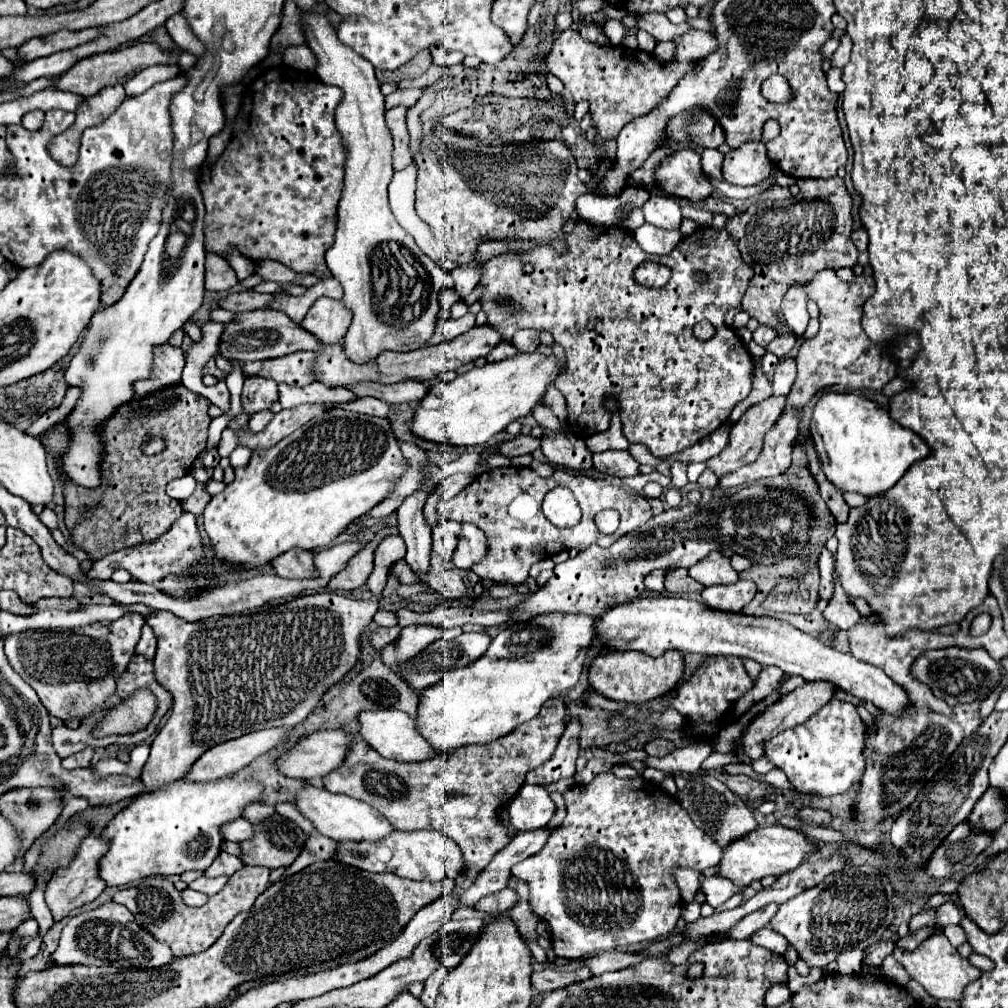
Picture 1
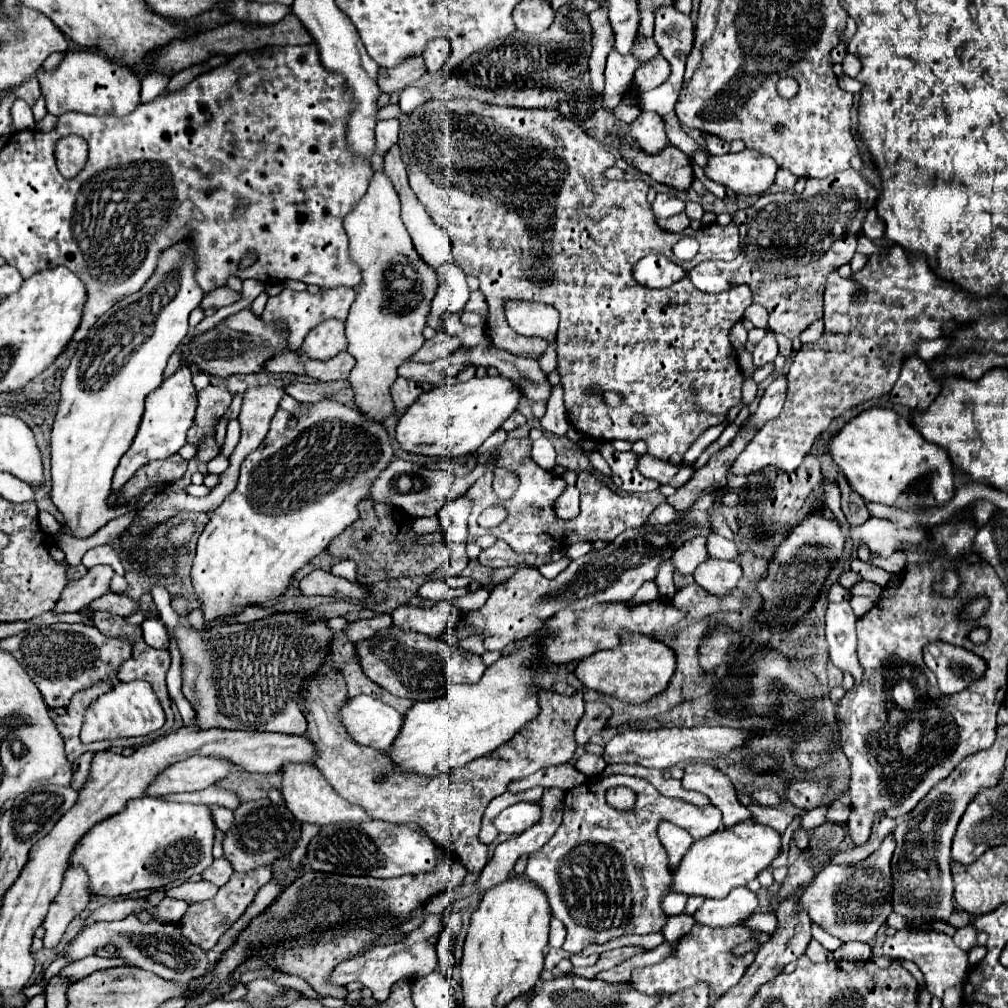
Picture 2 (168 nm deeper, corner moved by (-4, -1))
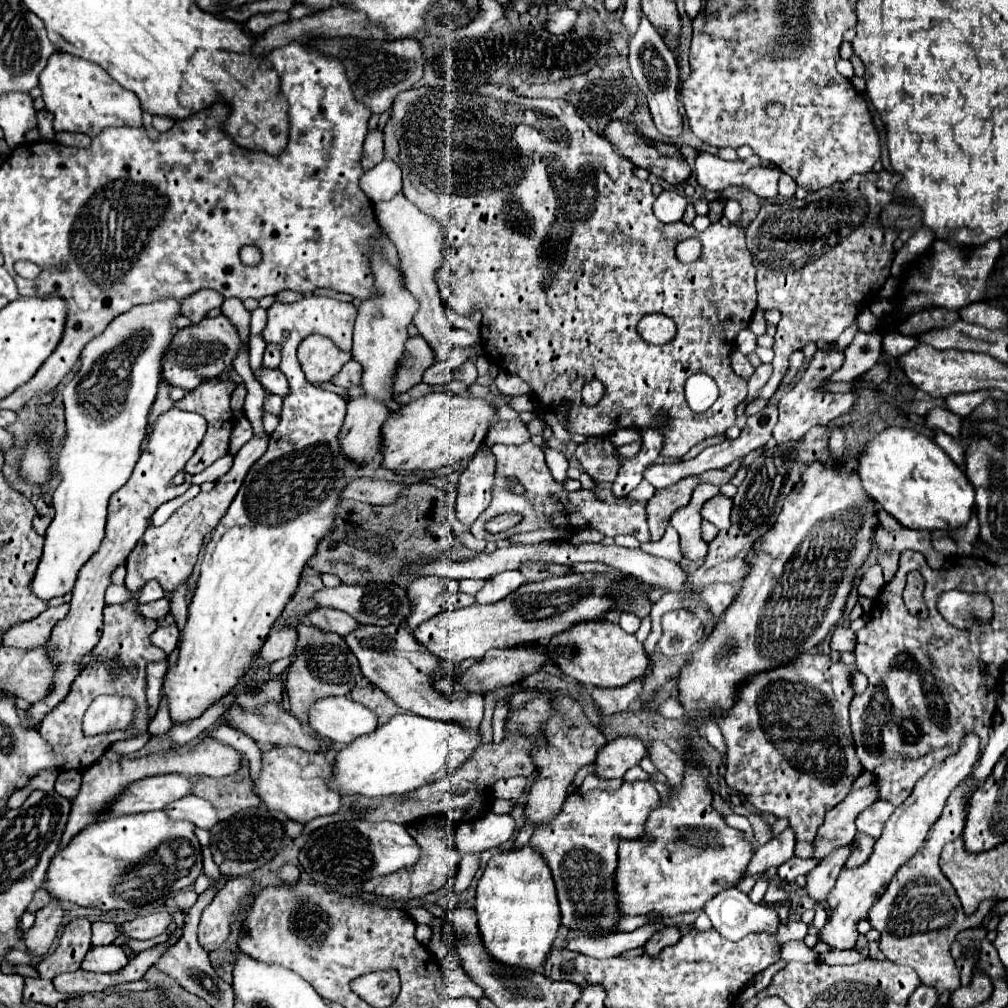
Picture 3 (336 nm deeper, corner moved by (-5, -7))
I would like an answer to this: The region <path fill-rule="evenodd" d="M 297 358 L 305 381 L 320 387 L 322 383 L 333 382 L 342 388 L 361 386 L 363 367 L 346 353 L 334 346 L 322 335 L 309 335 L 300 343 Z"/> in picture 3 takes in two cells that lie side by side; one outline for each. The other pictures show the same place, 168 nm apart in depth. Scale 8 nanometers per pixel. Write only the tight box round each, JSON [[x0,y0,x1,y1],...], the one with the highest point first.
[[297,334,352,387],[333,359,362,390]]

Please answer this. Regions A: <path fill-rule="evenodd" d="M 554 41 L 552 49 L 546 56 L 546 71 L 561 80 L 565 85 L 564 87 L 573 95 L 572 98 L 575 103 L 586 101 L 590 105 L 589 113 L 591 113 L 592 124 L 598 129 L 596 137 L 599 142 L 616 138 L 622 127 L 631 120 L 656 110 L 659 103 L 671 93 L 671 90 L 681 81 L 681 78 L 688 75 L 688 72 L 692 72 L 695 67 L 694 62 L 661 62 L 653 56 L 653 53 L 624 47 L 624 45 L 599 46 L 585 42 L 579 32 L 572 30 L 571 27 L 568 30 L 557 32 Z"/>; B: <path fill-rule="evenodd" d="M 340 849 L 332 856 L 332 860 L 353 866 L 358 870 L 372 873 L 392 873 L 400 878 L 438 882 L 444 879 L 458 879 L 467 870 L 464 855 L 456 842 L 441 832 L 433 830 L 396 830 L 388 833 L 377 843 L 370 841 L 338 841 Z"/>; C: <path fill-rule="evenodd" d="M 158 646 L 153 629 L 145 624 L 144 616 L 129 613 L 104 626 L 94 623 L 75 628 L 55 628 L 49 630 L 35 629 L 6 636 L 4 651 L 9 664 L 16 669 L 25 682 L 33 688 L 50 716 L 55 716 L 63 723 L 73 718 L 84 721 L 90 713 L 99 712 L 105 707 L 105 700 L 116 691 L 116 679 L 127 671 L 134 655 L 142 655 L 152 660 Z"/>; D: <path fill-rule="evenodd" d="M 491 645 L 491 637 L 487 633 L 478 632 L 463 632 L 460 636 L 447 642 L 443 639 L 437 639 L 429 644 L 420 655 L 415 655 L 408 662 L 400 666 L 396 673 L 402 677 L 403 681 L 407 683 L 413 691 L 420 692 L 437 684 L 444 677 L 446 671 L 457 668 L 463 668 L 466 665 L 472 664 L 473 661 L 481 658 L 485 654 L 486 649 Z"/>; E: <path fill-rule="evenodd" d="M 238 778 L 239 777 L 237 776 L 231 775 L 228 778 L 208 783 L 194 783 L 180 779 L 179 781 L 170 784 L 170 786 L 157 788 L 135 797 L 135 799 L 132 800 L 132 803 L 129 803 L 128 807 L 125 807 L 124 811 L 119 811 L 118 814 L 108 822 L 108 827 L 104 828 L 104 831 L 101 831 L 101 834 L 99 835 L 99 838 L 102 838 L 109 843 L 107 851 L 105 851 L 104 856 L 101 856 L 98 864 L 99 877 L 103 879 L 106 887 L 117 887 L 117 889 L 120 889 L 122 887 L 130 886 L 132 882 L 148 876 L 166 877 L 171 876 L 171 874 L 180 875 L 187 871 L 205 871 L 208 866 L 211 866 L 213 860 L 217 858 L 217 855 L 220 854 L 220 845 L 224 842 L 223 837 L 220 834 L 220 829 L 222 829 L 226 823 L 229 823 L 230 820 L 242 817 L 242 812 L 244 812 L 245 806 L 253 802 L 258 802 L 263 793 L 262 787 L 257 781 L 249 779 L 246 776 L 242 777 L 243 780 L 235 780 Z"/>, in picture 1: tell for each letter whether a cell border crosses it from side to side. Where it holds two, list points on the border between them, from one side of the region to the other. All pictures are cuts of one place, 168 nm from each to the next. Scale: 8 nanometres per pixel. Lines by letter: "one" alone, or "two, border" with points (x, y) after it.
A: one
B: one
C: two, border (144, 623), (134, 647), (136, 654)
D: one
E: one

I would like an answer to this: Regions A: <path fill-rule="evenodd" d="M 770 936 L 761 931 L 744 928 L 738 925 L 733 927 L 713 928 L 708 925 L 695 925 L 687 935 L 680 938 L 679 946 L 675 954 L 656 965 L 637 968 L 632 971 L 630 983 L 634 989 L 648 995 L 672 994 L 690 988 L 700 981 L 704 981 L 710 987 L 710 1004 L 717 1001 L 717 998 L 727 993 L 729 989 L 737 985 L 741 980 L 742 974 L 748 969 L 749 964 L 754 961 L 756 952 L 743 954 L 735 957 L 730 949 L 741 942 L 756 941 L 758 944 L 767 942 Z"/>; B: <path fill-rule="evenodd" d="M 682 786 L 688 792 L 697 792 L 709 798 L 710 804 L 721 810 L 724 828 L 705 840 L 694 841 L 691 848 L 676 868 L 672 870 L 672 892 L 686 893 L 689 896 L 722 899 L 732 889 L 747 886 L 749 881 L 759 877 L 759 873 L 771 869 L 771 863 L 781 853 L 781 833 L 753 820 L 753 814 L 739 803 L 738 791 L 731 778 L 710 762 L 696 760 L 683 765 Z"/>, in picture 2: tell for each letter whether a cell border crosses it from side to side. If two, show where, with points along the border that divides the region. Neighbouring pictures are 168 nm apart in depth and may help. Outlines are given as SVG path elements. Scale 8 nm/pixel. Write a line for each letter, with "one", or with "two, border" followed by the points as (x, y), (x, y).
A: one
B: two, border (752, 820), (743, 820), (740, 823), (724, 828)

